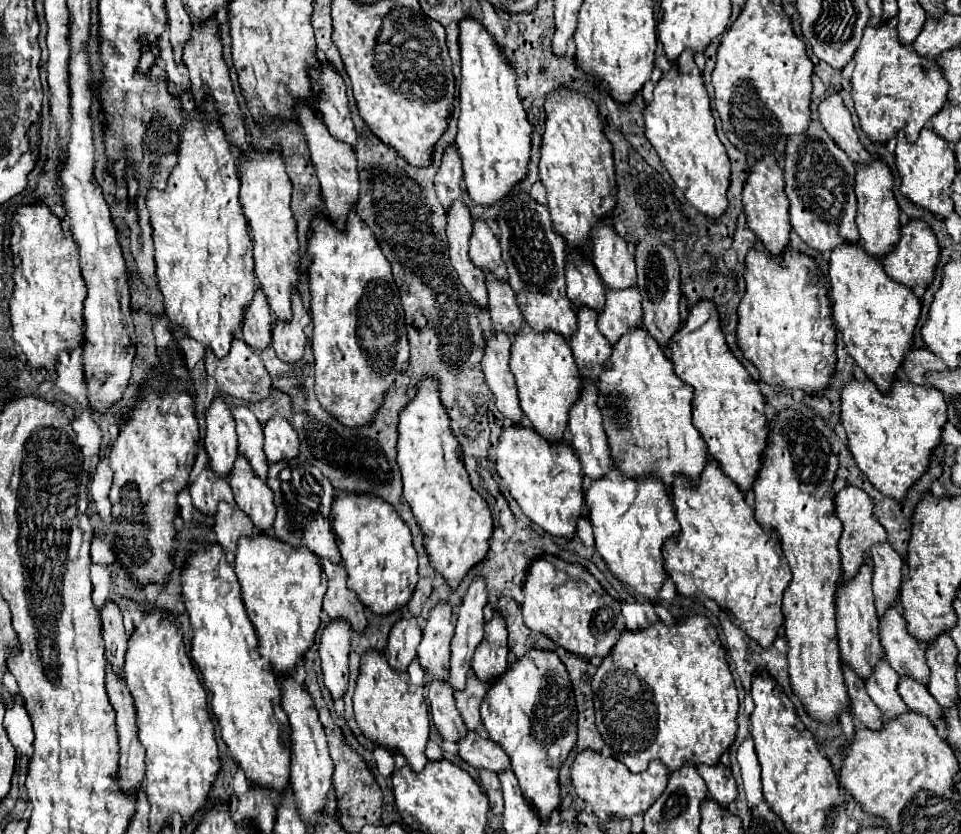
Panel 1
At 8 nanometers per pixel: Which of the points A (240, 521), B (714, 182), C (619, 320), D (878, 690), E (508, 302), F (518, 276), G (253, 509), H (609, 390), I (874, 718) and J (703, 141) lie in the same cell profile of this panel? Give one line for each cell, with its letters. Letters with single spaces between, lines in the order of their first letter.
A
B J
C
D
E
F
G
H
I

